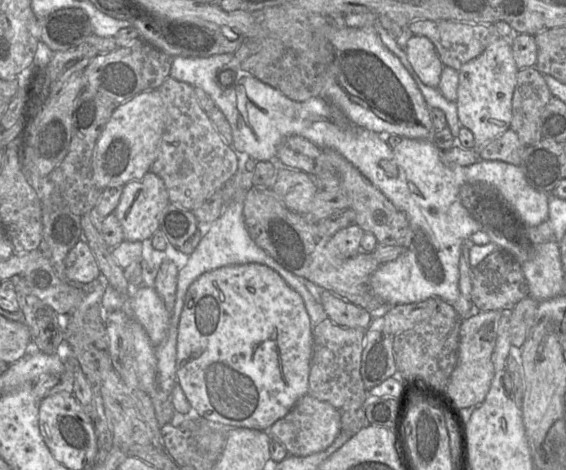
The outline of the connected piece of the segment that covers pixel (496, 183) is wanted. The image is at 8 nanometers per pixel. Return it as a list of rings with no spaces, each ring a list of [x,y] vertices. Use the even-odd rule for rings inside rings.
[[[281,92],[281,95],[284,96],[286,99],[292,101],[294,103],[294,105],[300,106],[301,108],[298,109],[299,117],[300,116],[302,117],[302,115],[303,115],[305,120],[308,122],[307,127],[304,132],[296,133],[296,134],[293,133],[289,136],[292,136],[292,135],[301,136],[301,137],[309,140],[313,144],[315,144],[321,150],[329,148],[329,149],[333,149],[333,150],[339,152],[353,166],[355,166],[364,177],[366,177],[375,187],[377,187],[394,204],[394,206],[397,208],[398,211],[402,211],[407,215],[407,218],[409,220],[409,229],[408,229],[408,232],[403,240],[403,247],[404,247],[403,252],[395,260],[389,261],[389,262],[386,262],[386,263],[380,265],[380,267],[372,274],[372,276],[370,277],[370,281],[369,281],[370,286],[374,292],[374,295],[380,301],[382,301],[384,304],[386,304],[387,306],[421,302],[428,298],[440,298],[440,299],[450,303],[462,319],[468,318],[469,316],[471,316],[474,313],[474,311],[477,311],[472,303],[472,300],[467,300],[462,295],[462,293],[459,289],[459,262],[460,262],[460,255],[461,255],[462,247],[466,242],[471,242],[470,238],[475,232],[481,230],[481,227],[478,224],[478,222],[471,216],[471,214],[463,206],[463,204],[460,200],[459,188],[464,183],[474,182],[475,185],[477,185],[479,187],[485,187],[485,188],[490,187],[489,188],[490,190],[495,191],[497,193],[497,195],[504,202],[509,204],[520,215],[520,217],[524,220],[524,222],[531,227],[536,227],[539,224],[547,221],[547,219],[548,219],[549,194],[539,192],[539,191],[535,190],[534,188],[532,188],[526,181],[520,166],[509,164],[509,163],[502,162],[502,161],[497,161],[497,160],[481,160],[481,159],[479,161],[477,161],[476,163],[467,165],[467,166],[448,166],[448,165],[444,164],[443,161],[441,160],[442,151],[438,147],[436,147],[431,140],[402,138],[400,144],[397,147],[391,148],[389,146],[389,144],[387,143],[387,137],[391,136],[391,135],[379,135],[378,133],[370,131],[368,129],[360,128],[355,125],[352,125],[348,121],[348,119],[338,109],[335,109],[334,107],[333,107],[333,118],[336,123],[334,123],[335,125],[333,125],[333,127],[331,127],[331,129],[329,129],[329,128],[327,129],[323,125],[323,120],[321,119],[321,117],[314,116],[314,114],[313,114],[314,105],[316,103],[322,103],[321,97],[319,97],[319,96],[311,97],[307,100],[298,102],[298,101],[289,99],[282,92]]]

